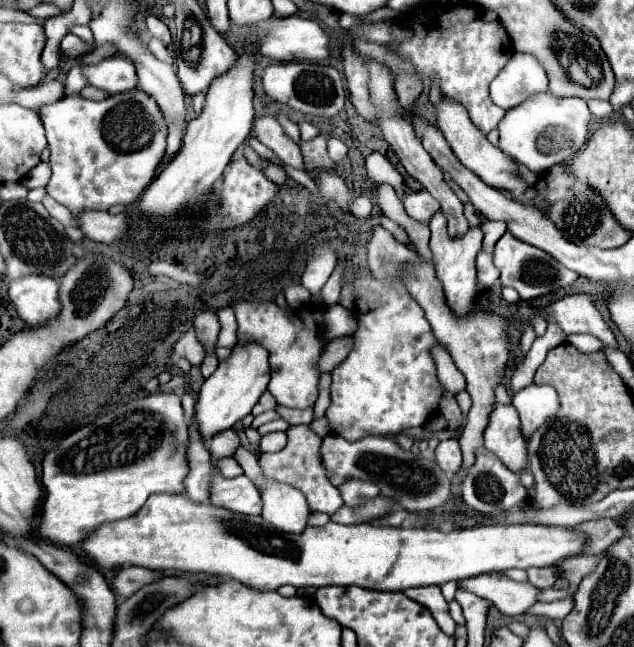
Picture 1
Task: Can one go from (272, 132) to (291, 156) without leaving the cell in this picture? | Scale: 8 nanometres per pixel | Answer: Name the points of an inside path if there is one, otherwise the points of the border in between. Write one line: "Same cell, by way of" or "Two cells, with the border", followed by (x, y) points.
Same cell, by way of (294, 152)

